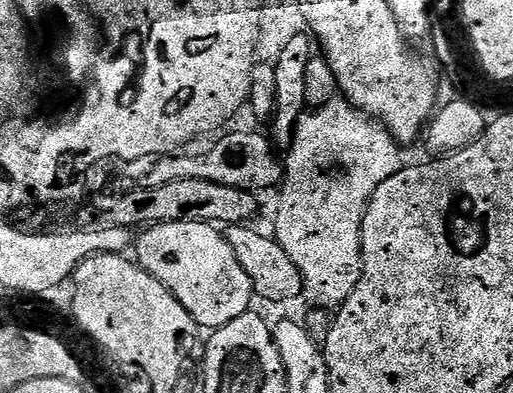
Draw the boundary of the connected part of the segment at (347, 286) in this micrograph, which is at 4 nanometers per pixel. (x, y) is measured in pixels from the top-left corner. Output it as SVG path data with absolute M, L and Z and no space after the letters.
M336 97L324 107L308 110L295 126L291 145L285 151L285 174L281 184L283 196L279 199L279 212L275 215L273 238L293 257L293 265L301 269L303 295L315 309L335 309L357 289L363 268L361 233L363 214L377 185L393 177L405 166L400 144L395 142L383 124L358 111L348 99Z

